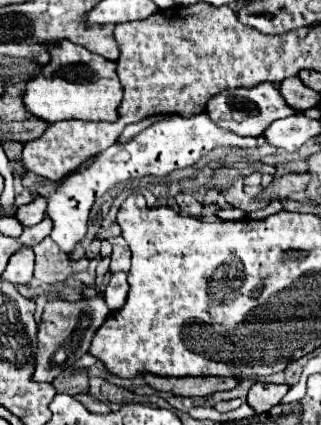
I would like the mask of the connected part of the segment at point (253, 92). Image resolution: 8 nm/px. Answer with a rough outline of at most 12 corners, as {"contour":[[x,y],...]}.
{"contour":[[277,85],[213,95],[205,113],[221,129],[259,137],[295,109]]}

